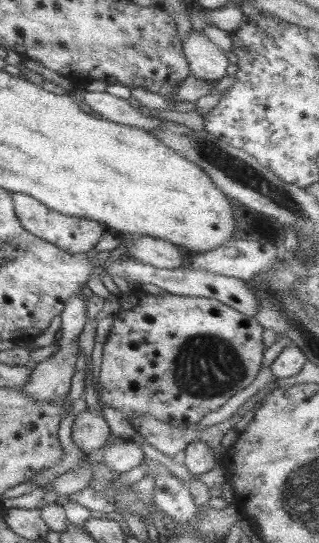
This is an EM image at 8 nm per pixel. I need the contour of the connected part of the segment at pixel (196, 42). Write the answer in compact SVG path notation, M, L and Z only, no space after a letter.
M191 29L183 43L183 53L191 74L202 81L218 81L226 76L229 61L202 32Z

